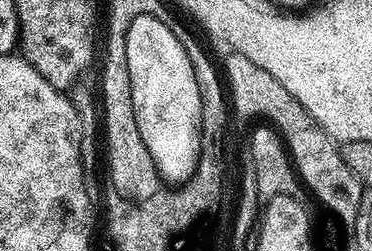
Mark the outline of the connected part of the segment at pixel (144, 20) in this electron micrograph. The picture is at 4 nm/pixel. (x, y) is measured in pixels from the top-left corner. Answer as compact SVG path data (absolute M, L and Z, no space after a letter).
M140 17L136 18L132 22L127 32L127 56L128 56L128 74L130 75L132 82L132 106L136 110L136 126L140 130L140 138L146 141L148 150L154 151L154 160L156 161L156 167L160 168L162 173L167 178L172 178L174 181L180 179L188 179L194 172L194 168L197 166L199 152L201 150L201 112L203 110L200 86L196 82L196 76L192 70L192 62L189 61L188 54L185 53L184 46L173 34L173 30L169 24L160 22L157 18L152 17Z

